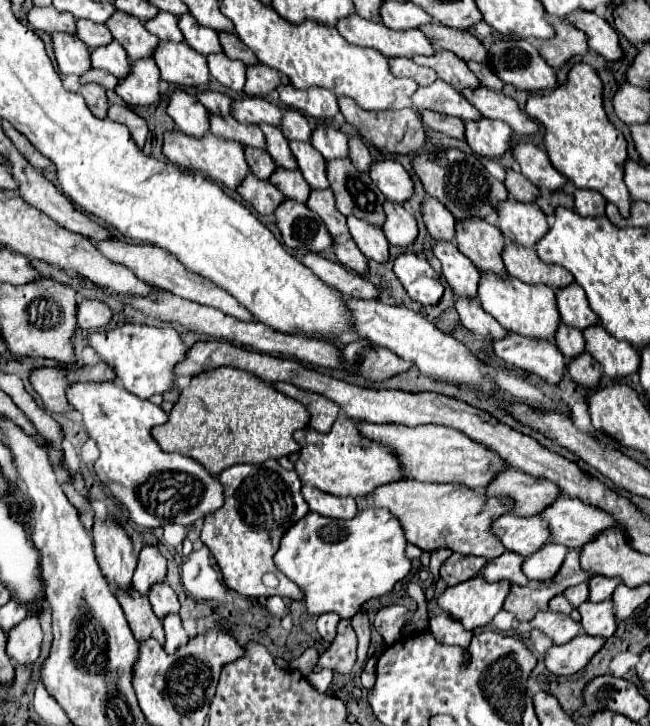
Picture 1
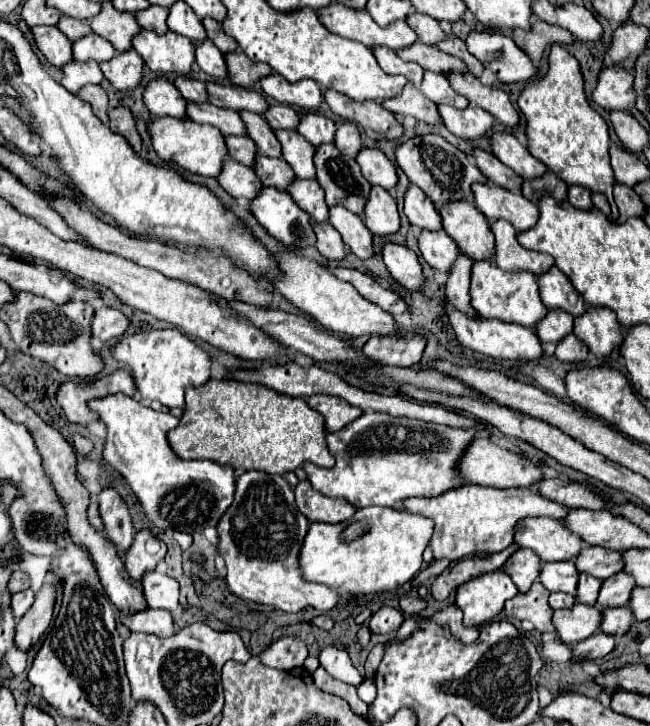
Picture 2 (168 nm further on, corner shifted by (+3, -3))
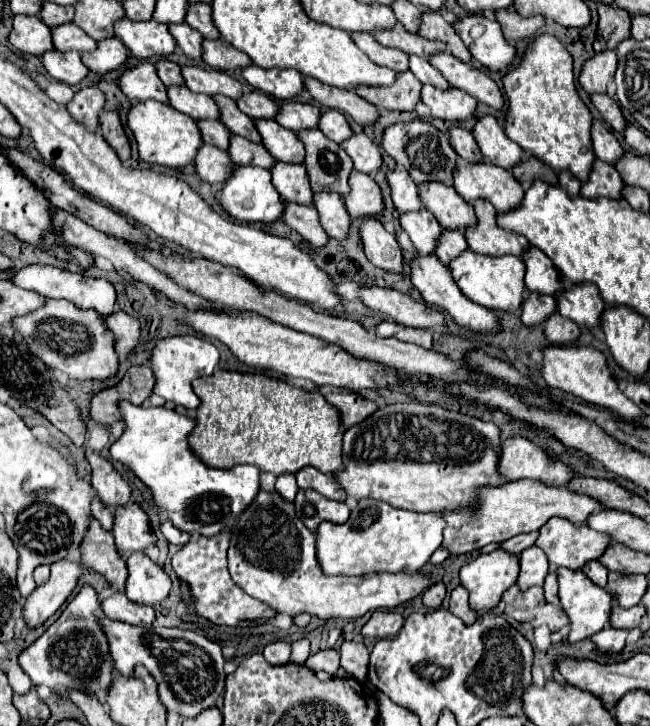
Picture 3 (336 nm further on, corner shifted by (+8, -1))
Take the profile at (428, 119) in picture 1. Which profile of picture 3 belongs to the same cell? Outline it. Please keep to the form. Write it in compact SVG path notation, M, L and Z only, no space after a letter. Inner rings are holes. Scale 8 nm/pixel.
M406 70L396 74L396 82L392 86L360 84L358 88L354 88L354 92L378 108L412 112L416 102L420 100L420 88L422 88L420 80L410 70Z

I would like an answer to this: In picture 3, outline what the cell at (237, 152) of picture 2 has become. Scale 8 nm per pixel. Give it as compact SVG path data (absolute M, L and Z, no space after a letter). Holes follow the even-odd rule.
M198 120L196 124L198 124L200 134L202 134L202 140L204 140L206 144L218 146L218 148L222 148L222 150L228 148L230 132L228 132L228 128L224 128L224 124L222 124L220 120Z

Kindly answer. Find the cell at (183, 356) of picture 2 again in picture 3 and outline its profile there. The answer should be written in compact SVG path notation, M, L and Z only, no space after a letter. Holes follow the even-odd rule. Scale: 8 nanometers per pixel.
M170 336L170 338L164 338L156 344L150 360L152 360L154 376L156 376L154 394L158 394L166 400L172 400L188 410L196 410L200 406L200 398L192 390L192 380L200 378L200 376L210 376L220 362L220 352L216 350L216 346L212 346L204 338Z

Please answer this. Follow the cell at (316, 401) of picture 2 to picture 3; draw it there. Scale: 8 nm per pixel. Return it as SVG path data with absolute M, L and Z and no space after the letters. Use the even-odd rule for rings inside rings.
M340 390L340 392L328 392L326 400L334 404L342 412L342 426L352 428L354 424L360 424L368 416L372 416L378 410L378 404L374 400L364 398L362 394Z

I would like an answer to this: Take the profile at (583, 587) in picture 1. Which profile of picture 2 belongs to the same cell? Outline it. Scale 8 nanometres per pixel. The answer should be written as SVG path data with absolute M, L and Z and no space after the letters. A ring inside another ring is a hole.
M581 574L579 576L579 584L577 584L577 596L575 596L575 600L581 602L581 604L585 604L585 606L593 606L595 600L597 600L599 588L601 588L601 580L589 578L589 574Z

